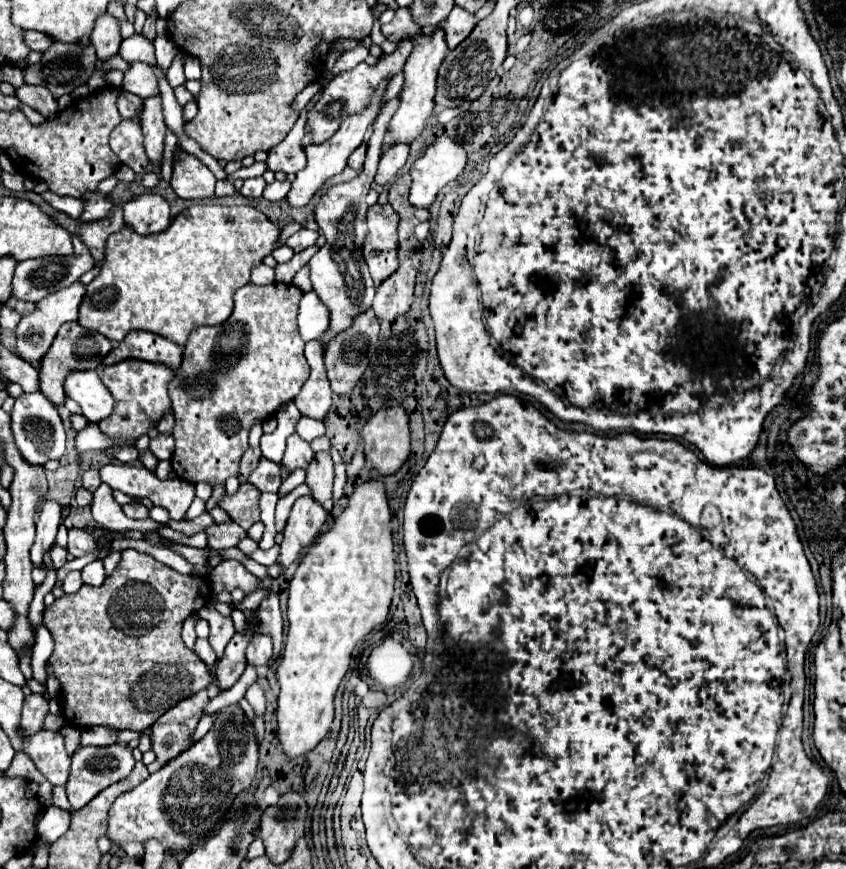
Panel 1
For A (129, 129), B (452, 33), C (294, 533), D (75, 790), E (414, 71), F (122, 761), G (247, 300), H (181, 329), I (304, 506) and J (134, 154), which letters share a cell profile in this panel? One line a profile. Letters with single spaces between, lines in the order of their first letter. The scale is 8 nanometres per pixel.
A J
B
C I
D F
E
G
H

